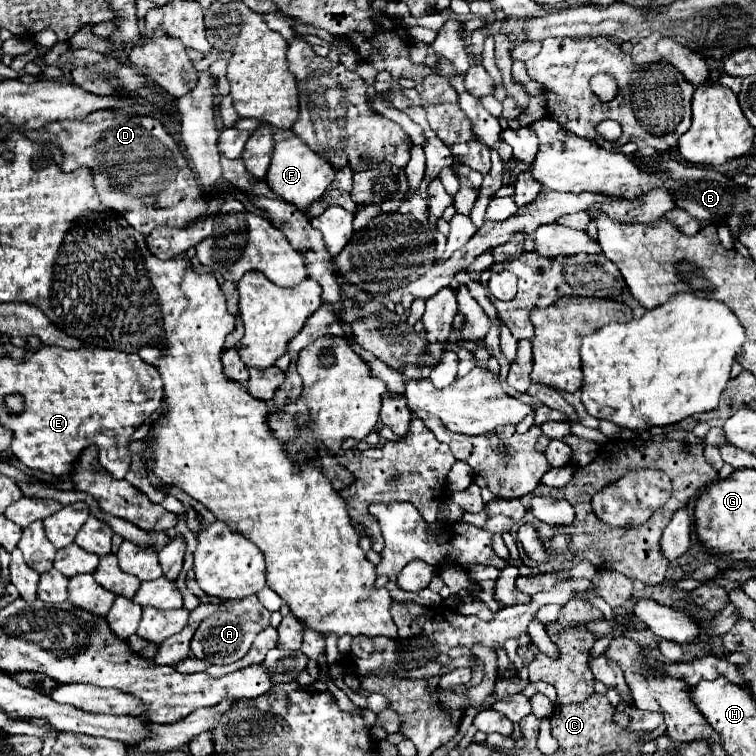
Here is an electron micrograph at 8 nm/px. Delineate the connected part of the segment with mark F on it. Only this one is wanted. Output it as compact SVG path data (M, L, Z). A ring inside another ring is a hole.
M287 139L275 145L265 181L273 193L277 193L281 199L285 199L287 203L295 205L299 211L305 213L315 201L321 199L325 189L331 185L333 177L335 169L331 167L329 161L323 161L323 157L307 149L307 145L303 145L299 139Z

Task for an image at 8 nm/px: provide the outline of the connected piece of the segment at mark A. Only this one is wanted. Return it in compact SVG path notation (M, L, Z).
M255 595L239 599L235 601L233 609L221 609L219 613L201 621L191 641L191 653L207 663L235 663L249 651L255 635L269 625L269 615L271 613L259 603Z

